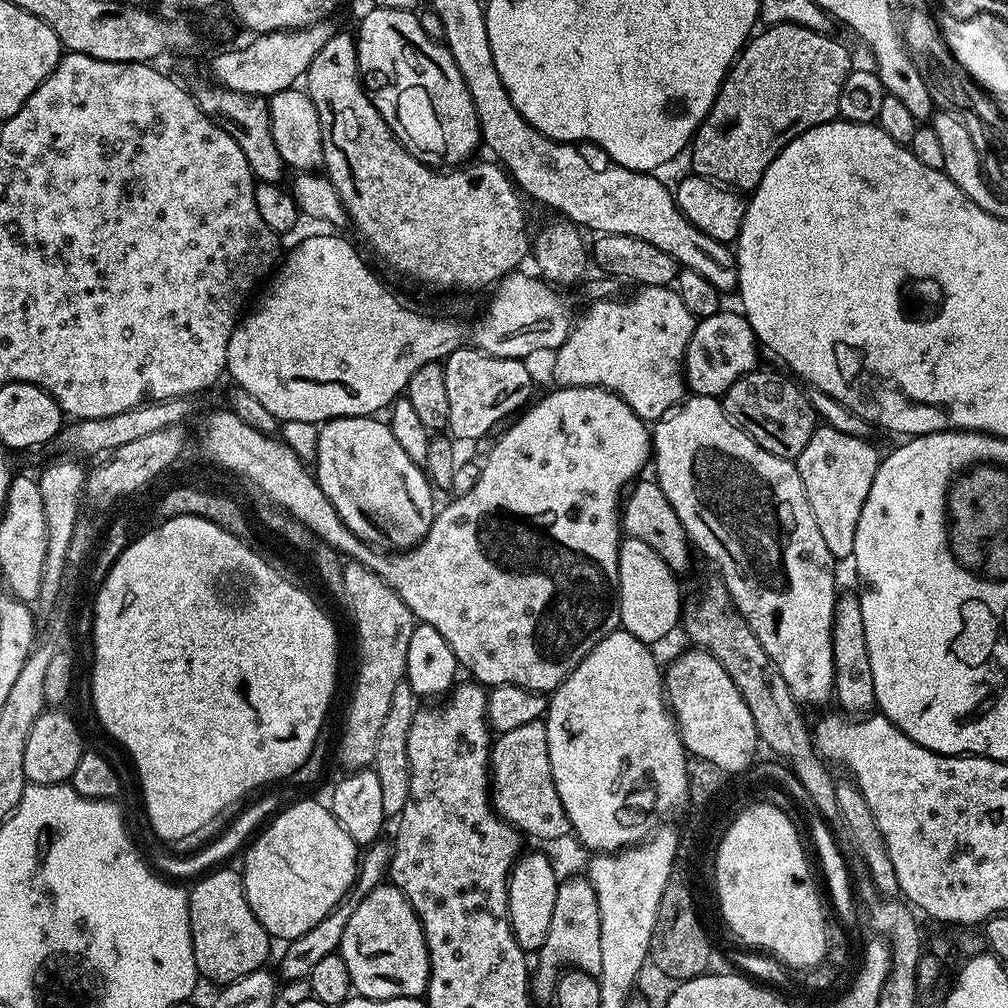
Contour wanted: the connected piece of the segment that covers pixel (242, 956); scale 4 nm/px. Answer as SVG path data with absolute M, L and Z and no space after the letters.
M220 866L207 874L201 875L193 888L188 892L188 917L190 918L190 934L197 973L208 980L213 980L216 986L233 984L238 978L250 974L254 970L265 967L268 960L268 932L254 918L254 910L250 910L250 902L244 893L244 877L239 871Z

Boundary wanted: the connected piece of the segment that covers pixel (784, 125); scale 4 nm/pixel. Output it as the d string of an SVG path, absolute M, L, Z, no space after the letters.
M773 24L763 29L765 32L757 31L755 35L749 39L744 46L744 51L736 58L735 64L728 70L727 78L722 82L720 93L716 96L708 117L700 124L692 138L690 145L690 153L692 152L692 168L691 171L697 176L704 176L708 180L715 180L718 184L723 184L733 190L739 190L741 193L748 194L759 188L762 182L762 174L766 174L766 170L770 166L770 162L774 162L774 158L788 145L795 136L802 136L811 133L820 124L828 124L831 120L839 117L838 110L838 94L842 94L842 82L846 82L848 73L853 71L852 56L848 53L848 48L844 44L839 44L829 33L824 30L807 28L801 24Z

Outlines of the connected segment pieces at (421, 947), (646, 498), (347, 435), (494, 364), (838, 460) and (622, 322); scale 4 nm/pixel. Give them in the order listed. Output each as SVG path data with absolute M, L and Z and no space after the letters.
M391 883L379 884L362 898L358 910L346 922L346 934L342 934L338 951L350 969L350 982L357 997L365 1000L420 998L428 991L430 958L424 928L411 902Z
M637 479L623 497L620 510L623 535L638 538L638 542L646 542L646 546L650 546L650 550L654 550L654 554L658 554L658 558L662 558L662 562L666 562L666 566L670 566L672 572L683 574L692 564L693 552L686 530L678 514L670 506L670 498L662 494L655 479L644 479Z
M339 416L337 420L330 420L319 425L316 436L316 468L314 467L314 475L320 484L320 489L324 492L326 498L330 498L330 502L334 506L334 510L340 515L340 521L352 531L359 540L363 540L365 544L371 544L377 550L407 550L416 547L423 540L424 536L430 530L432 525L432 517L436 515L437 505L432 505L433 485L429 481L429 477L425 469L421 465L413 462L407 456L406 450L402 450L402 446L398 446L398 442L394 438L394 434L388 428L387 423L383 419L376 416Z
M465 346L454 350L454 354L443 361L443 365L446 395L450 401L447 431L453 432L460 440L473 442L489 435L499 420L507 421L513 414L519 413L533 395L534 385L523 360L490 356L478 348Z
M820 426L810 442L806 442L806 450L794 461L810 510L814 510L814 522L818 522L818 530L833 561L840 562L852 556L858 518L862 518L862 506L866 506L870 486L874 486L874 474L882 459L874 445L862 438L853 438L851 434L842 434L842 430Z
M643 285L628 300L609 298L593 301L580 319L575 321L566 342L556 351L551 383L560 388L604 387L631 406L641 420L655 422L685 397L686 381L681 374L689 338L697 319L687 310L673 287Z

